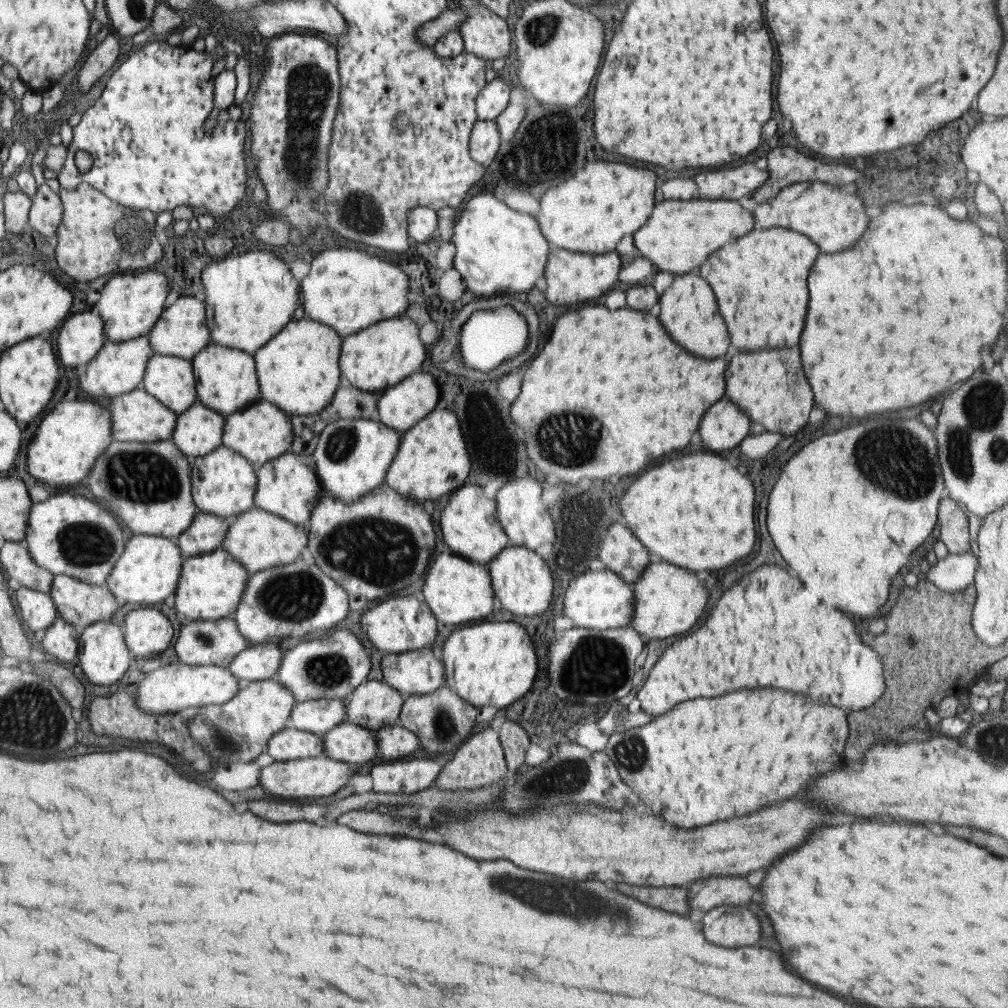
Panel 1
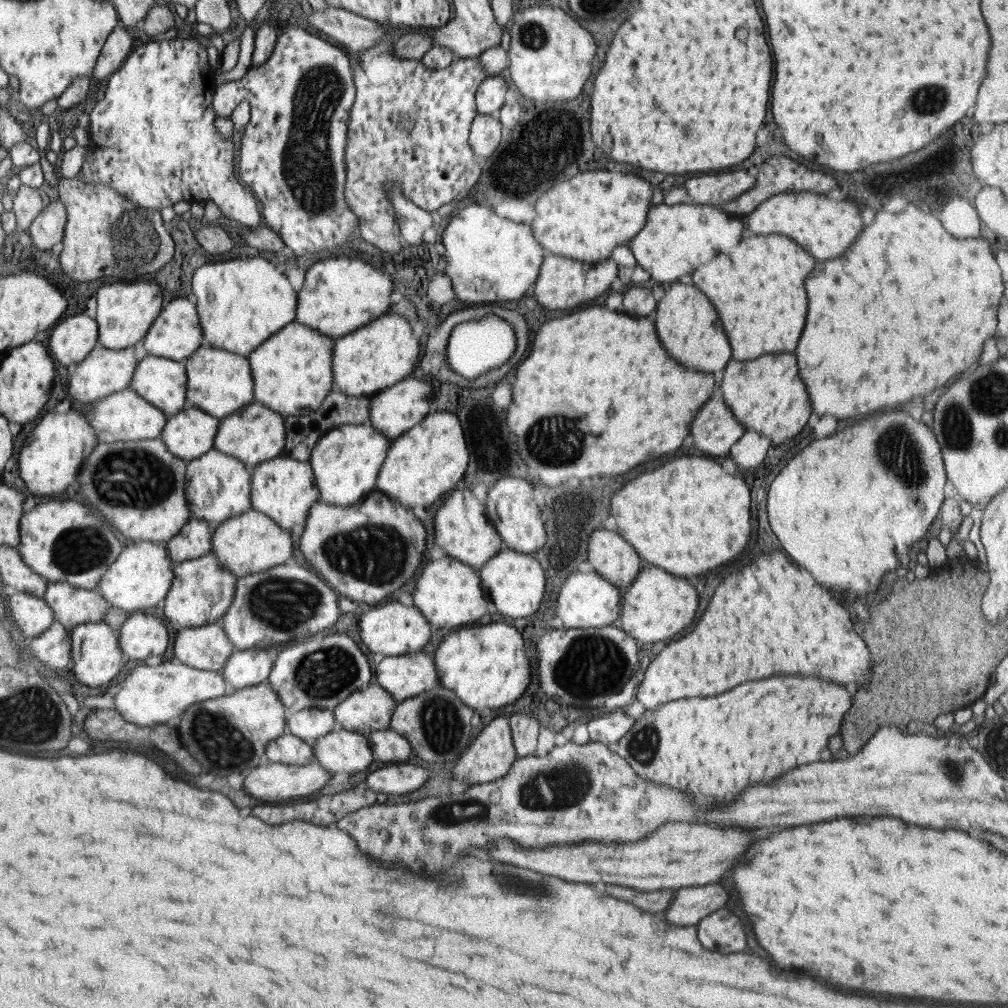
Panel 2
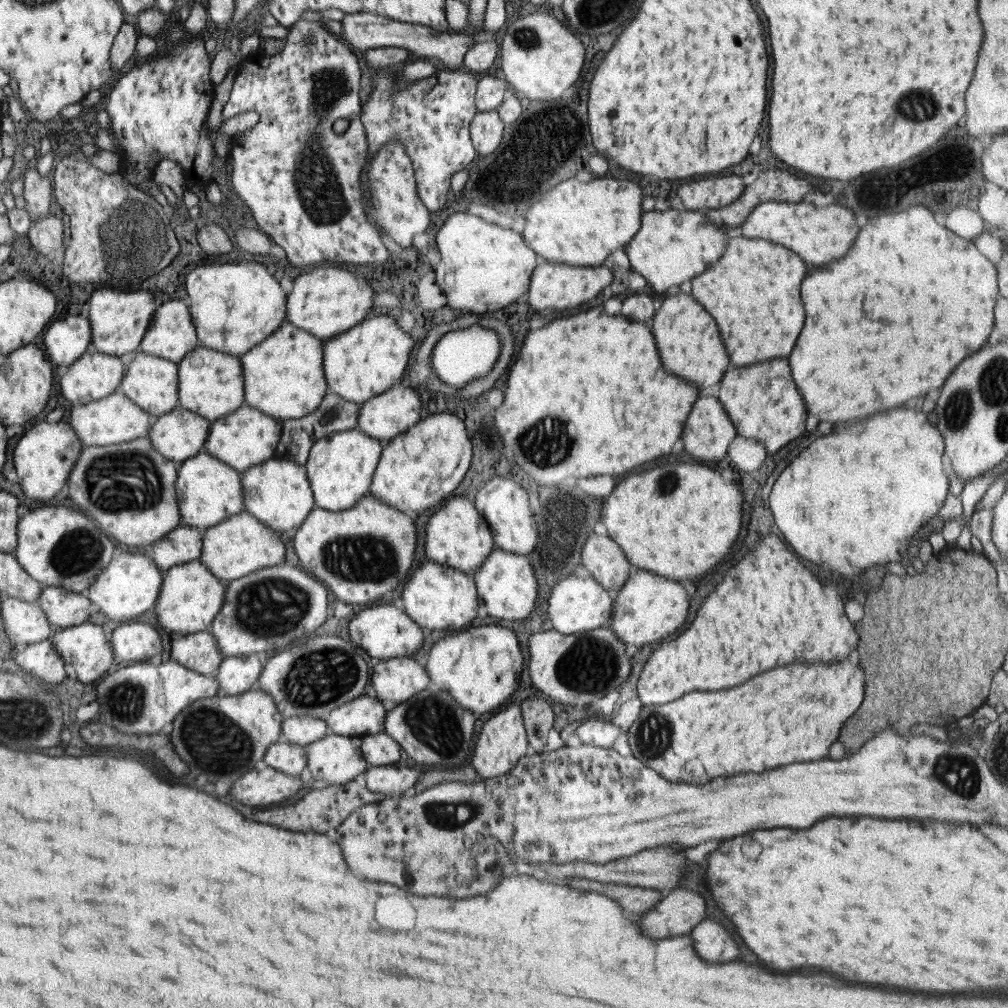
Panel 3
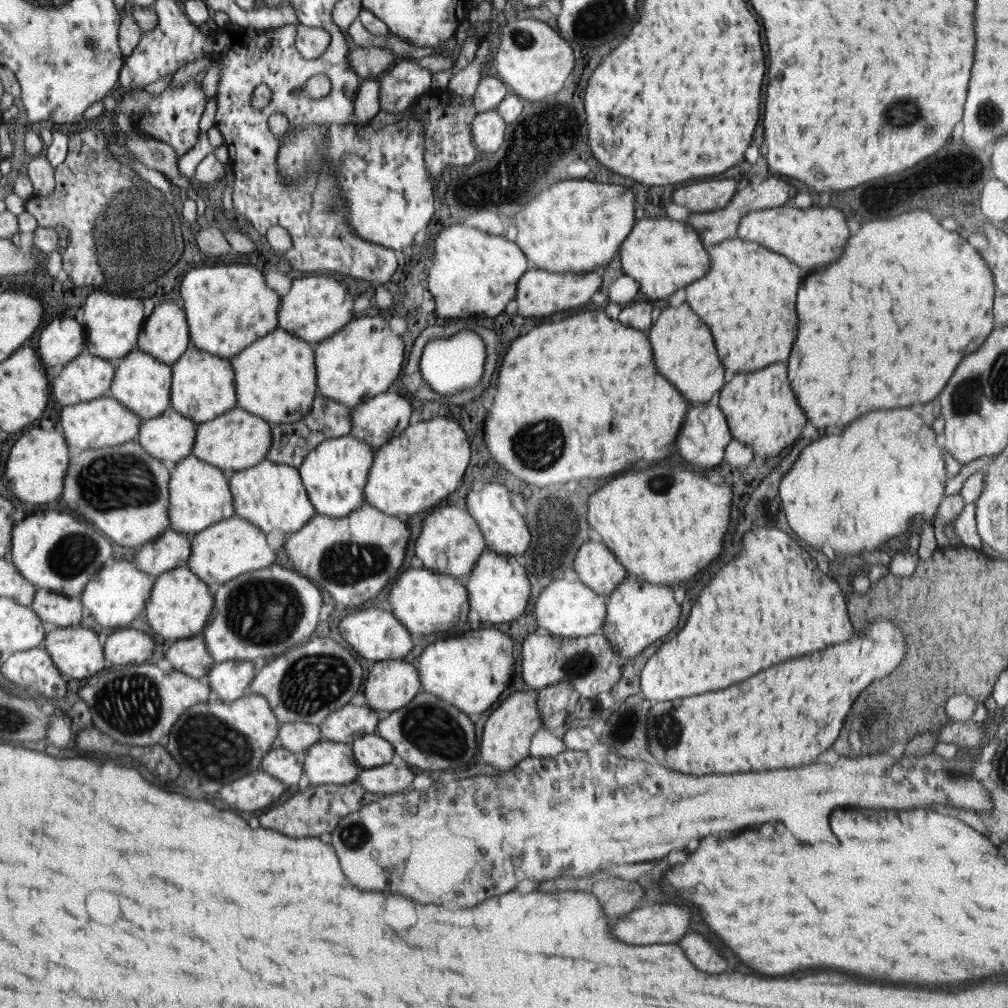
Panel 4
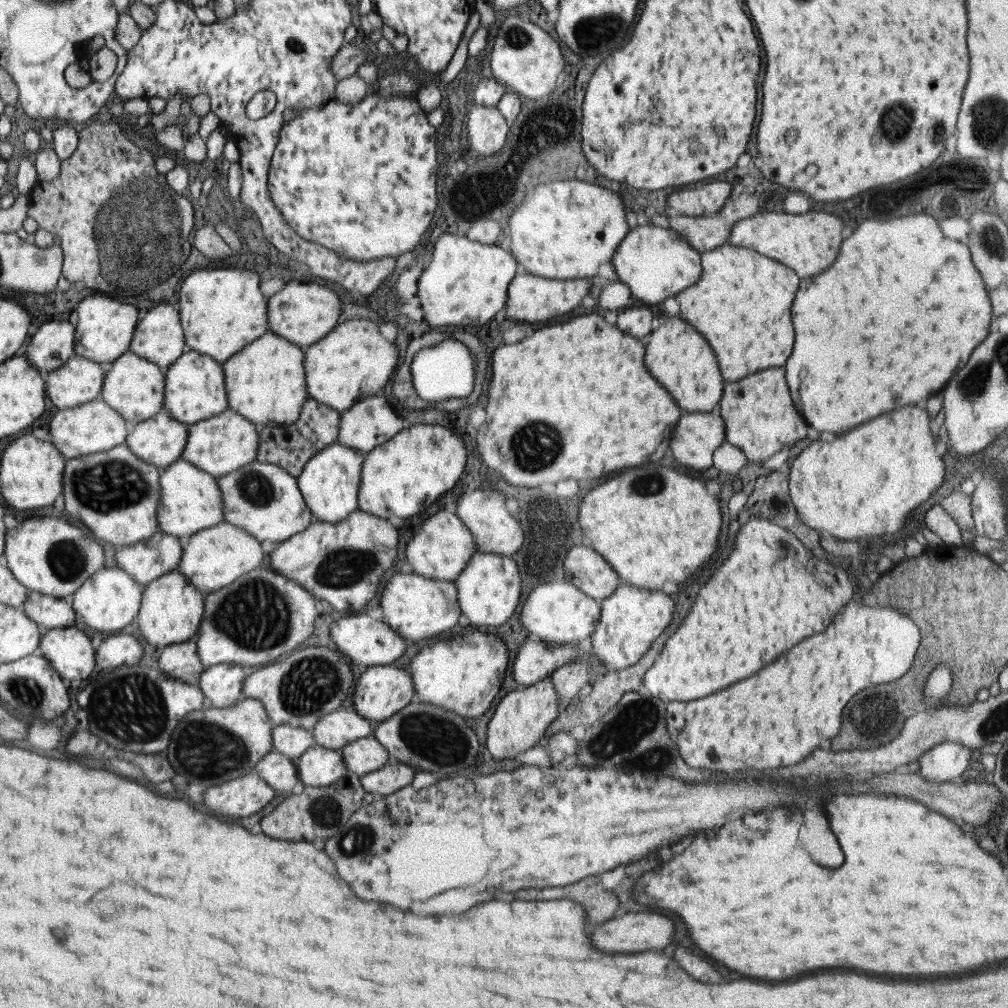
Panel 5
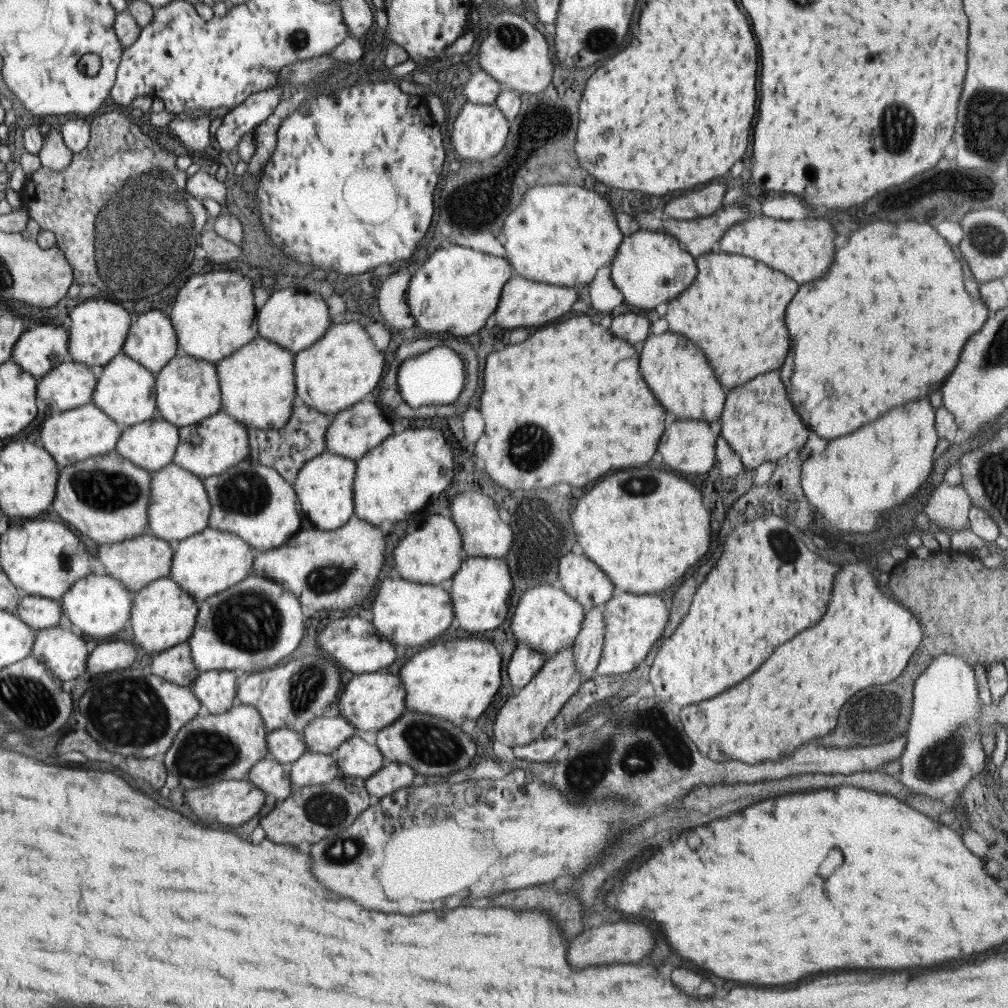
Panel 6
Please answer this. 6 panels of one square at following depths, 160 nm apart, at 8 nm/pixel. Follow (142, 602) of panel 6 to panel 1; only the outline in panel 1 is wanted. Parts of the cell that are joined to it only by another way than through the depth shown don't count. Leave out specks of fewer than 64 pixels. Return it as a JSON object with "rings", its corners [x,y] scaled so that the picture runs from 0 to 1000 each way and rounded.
{"rings":[[[220,544],[212,546],[210,549],[187,553],[181,563],[181,571],[178,575],[178,583],[174,585],[174,604],[177,609],[183,609],[183,613],[190,616],[210,616],[218,613],[230,611],[241,593],[246,581],[249,569],[245,563],[238,559],[233,552]]]}

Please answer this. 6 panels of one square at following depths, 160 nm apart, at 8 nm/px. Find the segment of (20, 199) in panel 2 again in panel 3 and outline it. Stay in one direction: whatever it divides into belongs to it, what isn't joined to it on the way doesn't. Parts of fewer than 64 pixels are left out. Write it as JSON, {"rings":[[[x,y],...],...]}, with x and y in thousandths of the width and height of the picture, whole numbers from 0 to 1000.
{"rings":[[[33,164],[25,171],[23,179],[25,196],[25,208],[29,211],[32,221],[46,214],[50,208],[50,200],[52,198],[52,182],[50,178],[41,174]]]}

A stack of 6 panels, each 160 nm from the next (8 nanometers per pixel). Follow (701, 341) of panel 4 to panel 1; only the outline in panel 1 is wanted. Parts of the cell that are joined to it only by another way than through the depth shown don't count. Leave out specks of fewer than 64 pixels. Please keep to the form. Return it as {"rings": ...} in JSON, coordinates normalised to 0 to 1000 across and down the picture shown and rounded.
{"rings":[[[687,271],[670,273],[667,283],[655,294],[654,300],[655,317],[661,329],[685,351],[696,355],[712,355],[722,349],[724,335],[720,329],[720,321],[712,312],[706,286],[696,276],[687,274]]]}

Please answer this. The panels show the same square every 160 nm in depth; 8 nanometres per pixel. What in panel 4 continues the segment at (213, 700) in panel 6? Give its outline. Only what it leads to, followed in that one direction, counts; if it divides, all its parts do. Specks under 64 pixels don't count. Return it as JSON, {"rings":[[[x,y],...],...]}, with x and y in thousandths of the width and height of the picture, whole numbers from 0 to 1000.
{"rings":[[[220,656],[213,658],[204,670],[209,686],[220,695],[230,696],[238,692],[251,676],[252,659],[250,656]]]}

